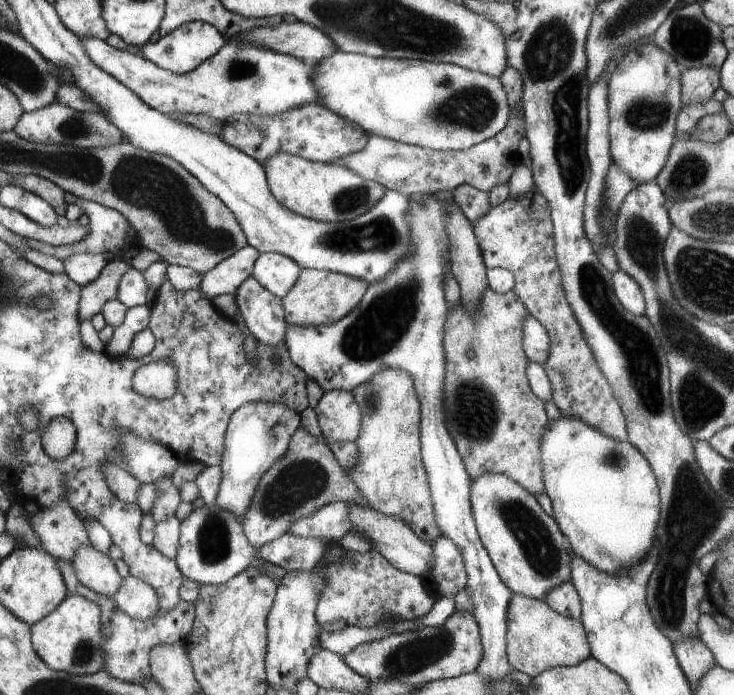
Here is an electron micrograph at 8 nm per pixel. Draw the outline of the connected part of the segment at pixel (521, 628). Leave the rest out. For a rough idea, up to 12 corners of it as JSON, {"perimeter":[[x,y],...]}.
{"perimeter":[[516,593],[509,664],[534,679],[593,651],[581,620]]}

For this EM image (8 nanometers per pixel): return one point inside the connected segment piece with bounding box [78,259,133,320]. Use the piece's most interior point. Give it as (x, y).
(94, 296)

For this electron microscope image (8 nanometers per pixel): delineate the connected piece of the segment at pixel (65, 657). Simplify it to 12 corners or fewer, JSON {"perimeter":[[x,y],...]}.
{"perimeter":[[68,597],[32,626],[56,671],[104,669],[101,607]]}

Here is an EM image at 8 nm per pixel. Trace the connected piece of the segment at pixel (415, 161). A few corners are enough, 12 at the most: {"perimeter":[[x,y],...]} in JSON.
{"perimeter":[[522,75],[500,79],[514,114],[470,149],[437,151],[370,135],[334,163],[408,197],[490,193],[508,182],[526,135]]}

